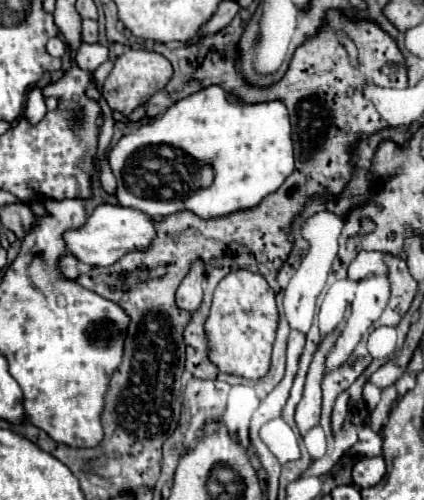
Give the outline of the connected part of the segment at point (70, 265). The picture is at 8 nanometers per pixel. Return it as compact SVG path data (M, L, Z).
M61 255L59 257L59 271L65 279L77 279L79 269L77 269L77 259L73 255Z

